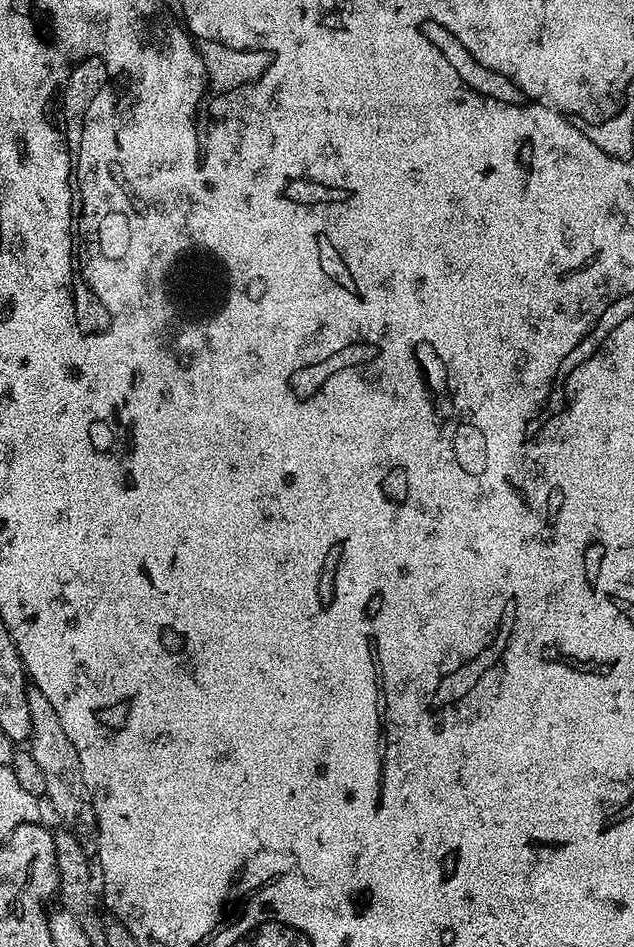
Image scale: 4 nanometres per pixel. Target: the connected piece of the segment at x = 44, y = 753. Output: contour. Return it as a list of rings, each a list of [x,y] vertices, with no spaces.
[[[34,686],[28,690],[28,705],[30,706],[30,751],[34,762],[38,762],[38,766],[42,770],[42,775],[46,781],[46,804],[53,808],[58,815],[61,816],[61,821],[72,822],[80,815],[80,811],[86,807],[86,789],[84,779],[82,778],[82,762],[78,762],[78,750],[74,750],[74,742],[70,742],[70,738],[66,734],[66,729],[62,726],[62,722],[58,719],[58,714],[54,710],[54,706],[50,706],[50,698],[42,695]]]

